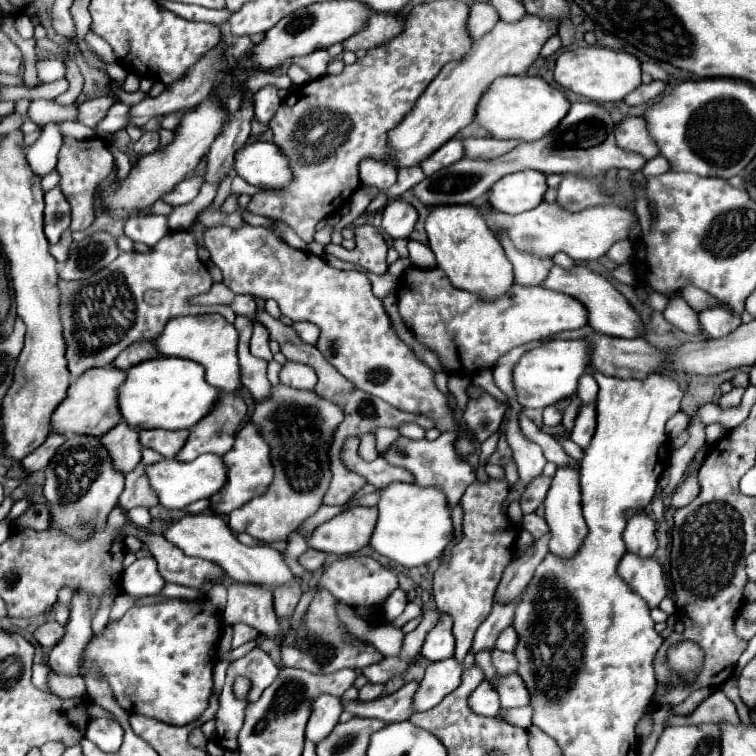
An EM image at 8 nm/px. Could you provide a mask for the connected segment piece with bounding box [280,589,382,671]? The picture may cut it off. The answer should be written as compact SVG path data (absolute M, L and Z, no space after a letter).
M318 589L304 619L300 629L290 631L282 645L282 663L286 667L300 667L306 671L338 671L342 667L352 667L361 669L368 667L372 663L382 661L382 655L368 643L358 641L356 637L348 635L344 625L338 621L336 611L334 611L334 597L326 589Z

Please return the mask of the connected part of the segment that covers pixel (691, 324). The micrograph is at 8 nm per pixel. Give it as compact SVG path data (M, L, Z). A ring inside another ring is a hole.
M672 297L664 309L664 319L682 329L688 335L700 335L700 325L694 315L694 309L682 297Z

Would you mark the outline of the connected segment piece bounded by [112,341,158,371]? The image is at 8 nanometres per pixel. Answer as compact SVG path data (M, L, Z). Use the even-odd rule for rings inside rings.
M136 341L134 345L130 345L130 349L124 349L118 355L118 361L114 361L112 367L126 371L132 365L138 365L138 363L142 363L146 359L154 359L154 357L158 357L158 353L156 353L152 341Z

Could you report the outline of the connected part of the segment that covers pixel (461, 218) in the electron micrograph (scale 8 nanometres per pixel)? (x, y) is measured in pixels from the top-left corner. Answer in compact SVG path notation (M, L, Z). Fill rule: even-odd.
M440 205L430 211L426 219L426 233L430 249L436 255L438 267L448 275L456 289L478 295L482 301L502 297L514 283L514 273L500 241L486 227L484 219L478 217L474 205Z

